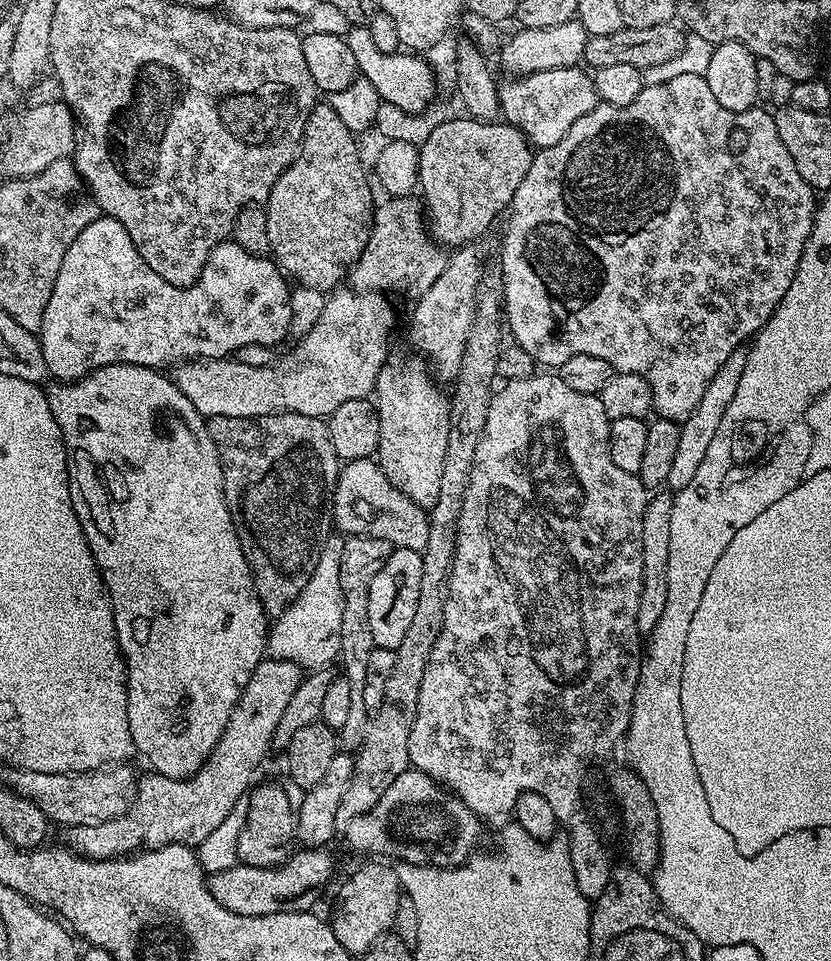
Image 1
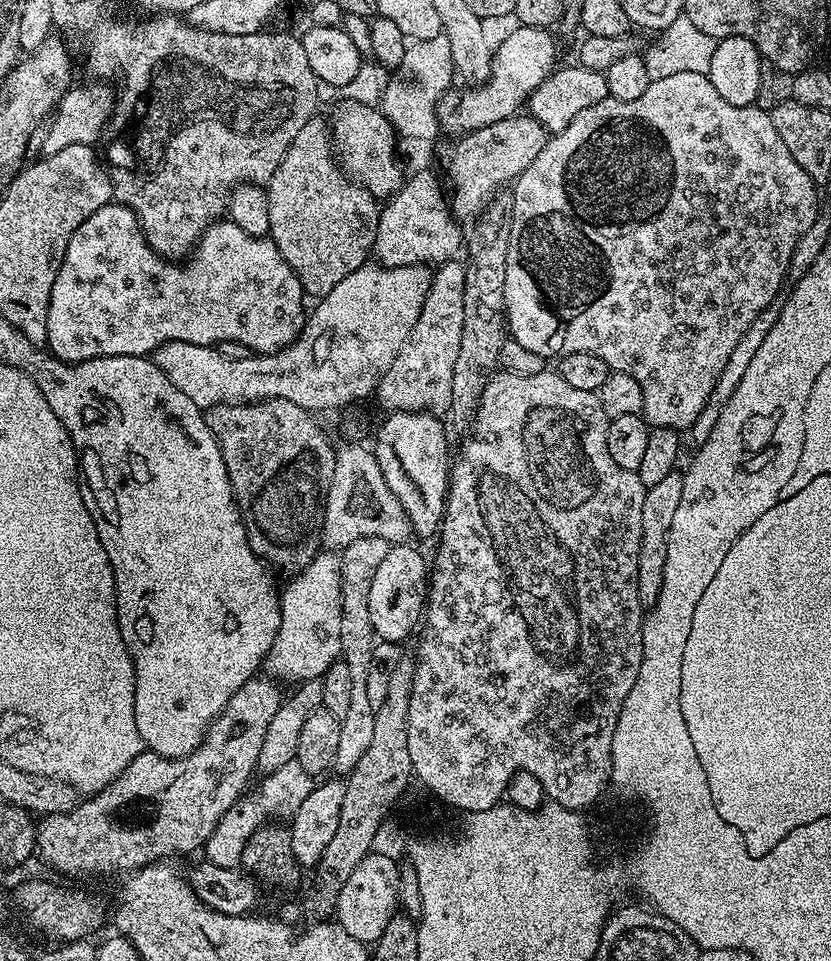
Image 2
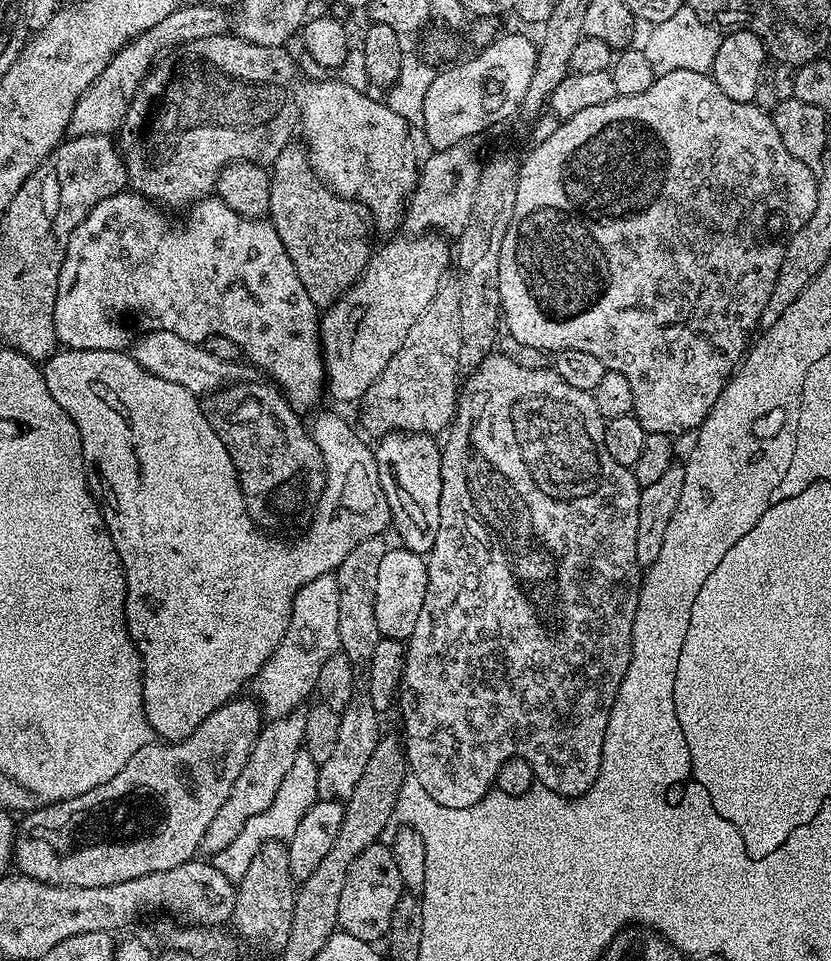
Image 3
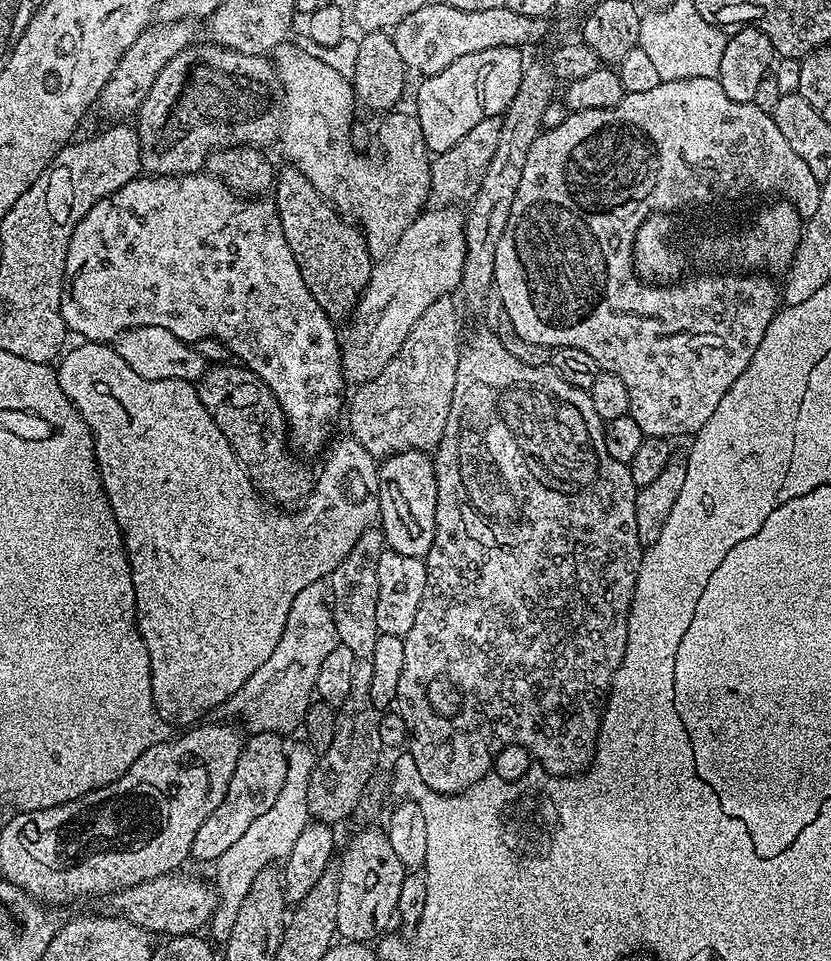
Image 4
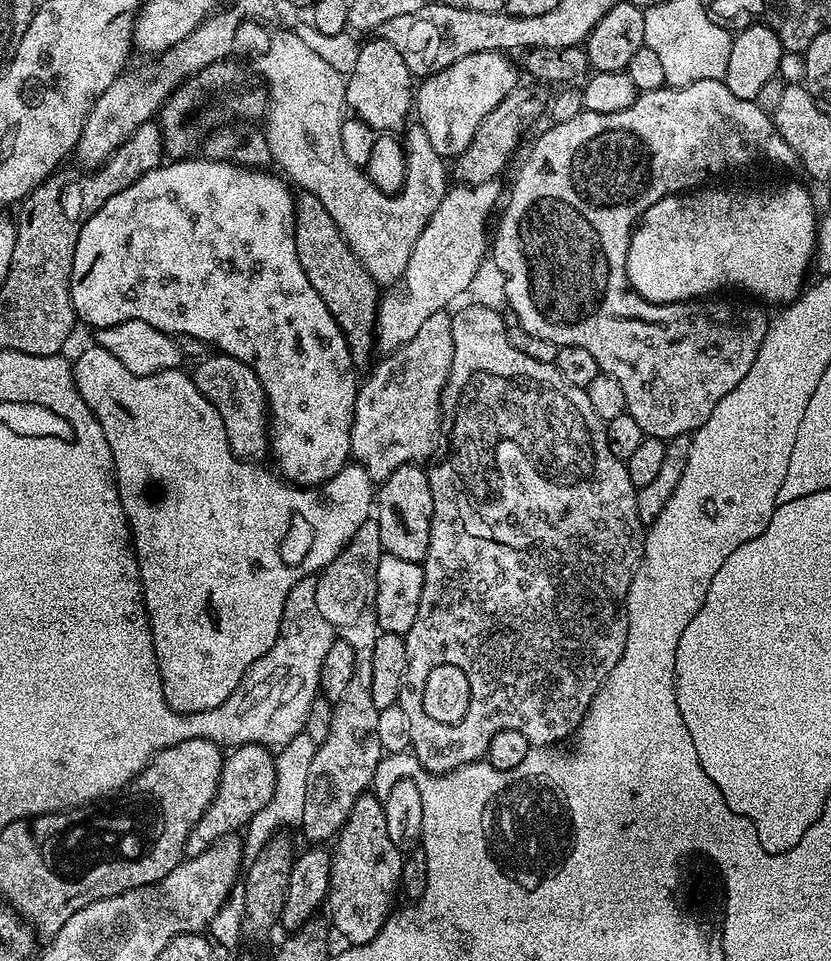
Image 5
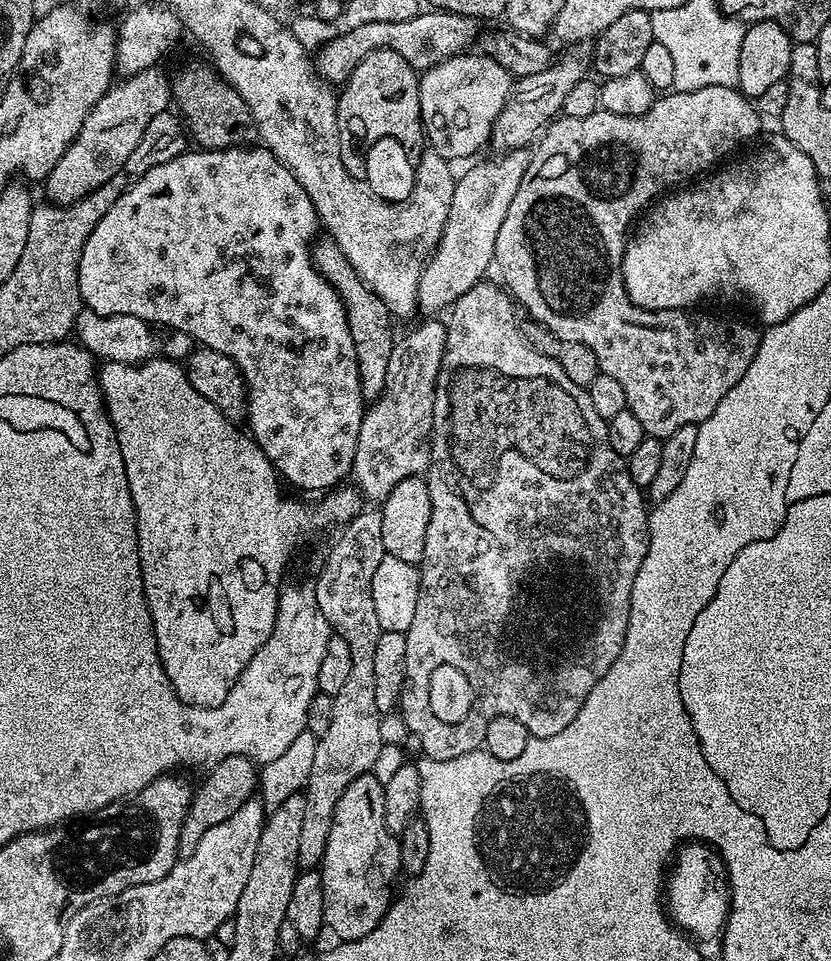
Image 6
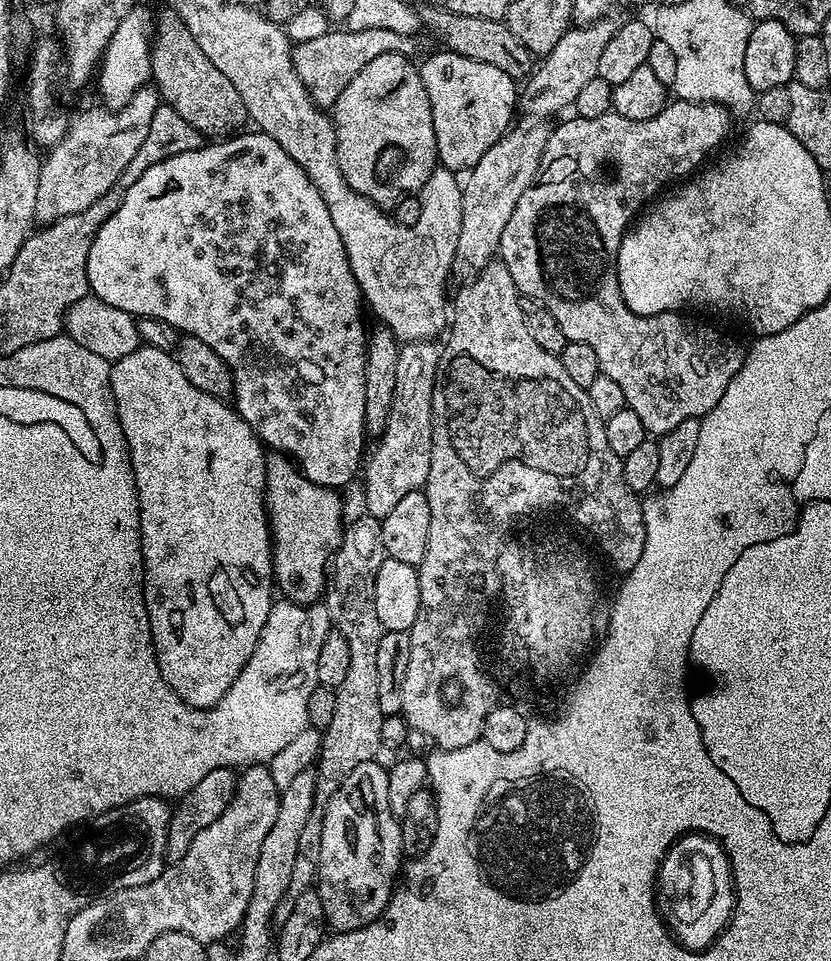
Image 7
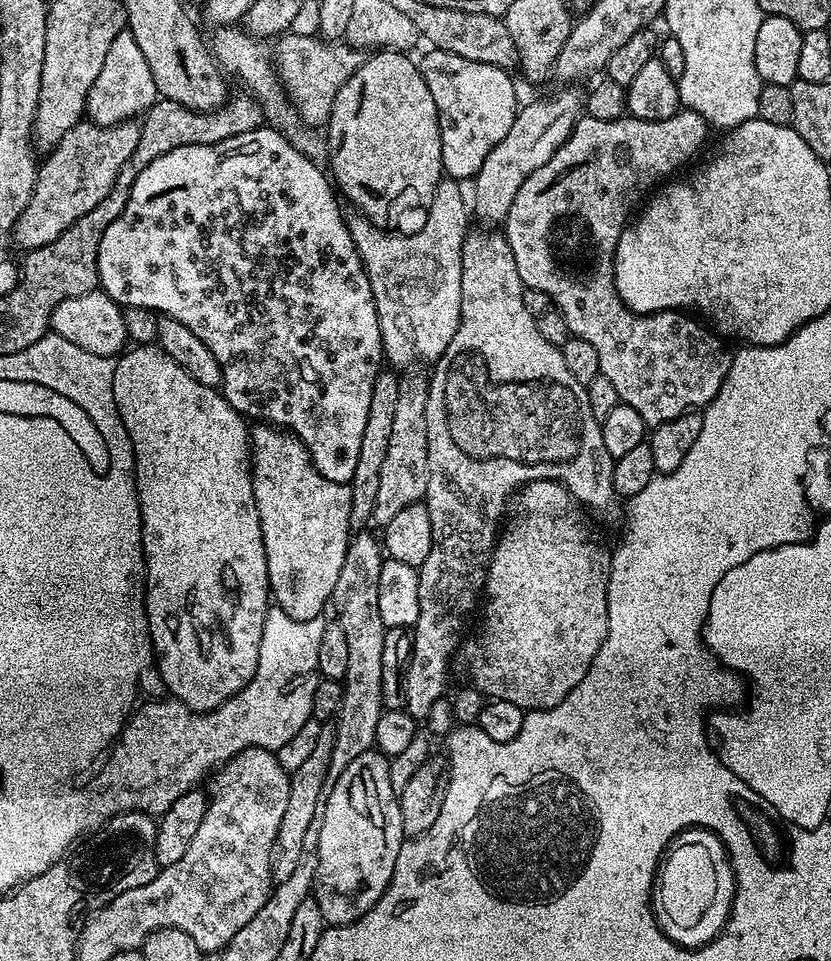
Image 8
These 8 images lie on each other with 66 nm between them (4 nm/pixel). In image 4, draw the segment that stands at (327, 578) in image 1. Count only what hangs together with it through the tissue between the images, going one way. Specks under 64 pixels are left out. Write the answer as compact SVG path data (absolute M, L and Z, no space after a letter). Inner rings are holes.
M324 583L316 588L314 596L308 598L306 606L296 606L290 614L294 628L292 632L274 646L274 654L246 678L244 685L228 699L226 711L232 716L240 716L244 724L249 724L252 732L279 732L289 734L301 727L308 705L314 699L318 669L321 668L326 654L334 650L338 643L336 627L329 604L330 588Z

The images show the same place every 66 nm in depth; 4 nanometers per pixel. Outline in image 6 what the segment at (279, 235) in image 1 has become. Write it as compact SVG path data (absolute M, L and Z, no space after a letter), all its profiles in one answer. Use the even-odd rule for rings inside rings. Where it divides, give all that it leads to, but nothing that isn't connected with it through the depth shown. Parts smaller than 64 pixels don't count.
M320 238L315 241L312 249L312 263L326 278L326 282L330 282L330 286L344 303L350 336L354 338L354 354L358 362L360 389L365 401L374 401L382 394L386 386L386 370L390 370L390 354L397 341L397 337L392 336L394 317L388 311L386 302L382 302L382 298L378 298L374 290L370 290L370 286L362 282L362 278L358 278L346 254L342 254L342 250L330 238Z

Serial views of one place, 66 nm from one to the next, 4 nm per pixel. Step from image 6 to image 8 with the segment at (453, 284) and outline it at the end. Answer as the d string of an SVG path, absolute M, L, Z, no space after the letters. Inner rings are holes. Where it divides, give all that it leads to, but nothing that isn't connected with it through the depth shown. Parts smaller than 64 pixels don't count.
M560 92L557 96L552 96L549 100L536 100L533 104L528 104L517 111L514 118L514 126L510 126L510 131L506 133L506 138L502 138L502 142L498 142L498 146L494 146L494 150L490 150L490 154L486 154L486 162L482 162L482 170L478 170L478 174L474 178L476 184L476 204L474 200L474 212L481 216L484 220L489 220L489 225L496 226L503 221L508 215L510 206L514 202L514 194L518 194L518 190L522 190L522 182L526 182L526 178L530 178L530 174L534 174L534 170L538 170L538 166L546 166L546 162L550 162L550 158L558 150L558 146L562 146L562 142L566 142L566 138L572 132L572 127L582 115L582 96L576 92Z

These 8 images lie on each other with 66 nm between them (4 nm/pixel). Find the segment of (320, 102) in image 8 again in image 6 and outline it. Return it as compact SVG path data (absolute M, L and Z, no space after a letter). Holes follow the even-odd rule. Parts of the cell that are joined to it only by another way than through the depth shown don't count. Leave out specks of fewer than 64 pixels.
M439 10L421 11L419 16L406 22L365 22L362 26L341 31L332 41L322 45L314 56L314 71L329 85L342 86L350 78L350 74L354 74L366 54L389 48L394 50L394 54L402 54L410 67L423 74L452 56L467 53L471 49L468 47L476 40L476 24L478 20L475 16Z

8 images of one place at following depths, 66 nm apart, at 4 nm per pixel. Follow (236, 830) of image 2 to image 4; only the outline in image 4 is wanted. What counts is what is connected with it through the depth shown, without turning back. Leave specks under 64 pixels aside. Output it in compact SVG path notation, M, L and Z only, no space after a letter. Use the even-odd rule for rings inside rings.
M307 742L291 745L288 748L286 782L282 782L282 791L279 792L274 806L270 806L270 810L266 810L266 814L260 815L246 830L246 834L242 834L242 838L238 838L238 842L234 842L234 846L230 846L230 850L226 850L226 854L222 854L222 858L215 860L214 888L218 893L218 903L216 912L210 921L213 941L228 941L230 930L234 930L234 918L238 918L238 906L242 906L242 898L246 898L246 894L250 892L250 885L254 882L254 878L262 869L288 856L298 834L302 834L302 830L306 830L306 826L310 823L306 790L310 786L310 774L314 770L317 759L317 752Z

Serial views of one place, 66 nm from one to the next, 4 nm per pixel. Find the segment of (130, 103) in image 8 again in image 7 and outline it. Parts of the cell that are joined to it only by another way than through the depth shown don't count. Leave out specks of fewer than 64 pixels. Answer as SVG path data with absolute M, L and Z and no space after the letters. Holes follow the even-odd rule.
M137 4L122 18L121 25L114 30L114 35L104 51L104 57L98 68L96 83L107 107L120 109L128 104L137 91L151 81L152 53L151 37L154 26L154 15L143 6Z

